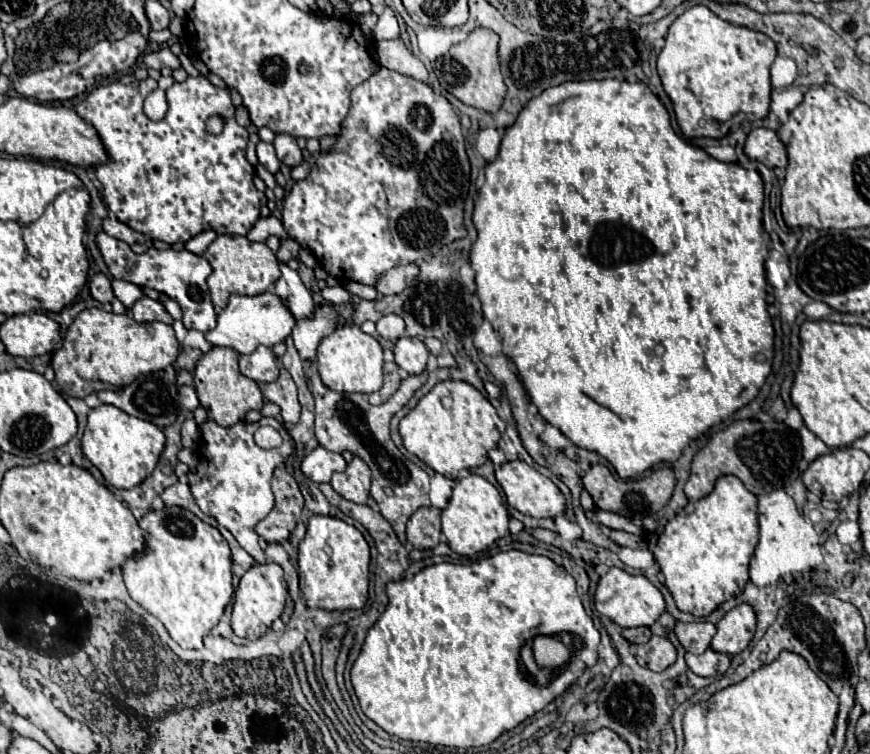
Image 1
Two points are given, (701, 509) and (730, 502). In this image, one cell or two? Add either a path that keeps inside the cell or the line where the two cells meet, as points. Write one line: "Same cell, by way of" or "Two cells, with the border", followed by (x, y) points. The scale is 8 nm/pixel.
Same cell, by way of (719, 513)

